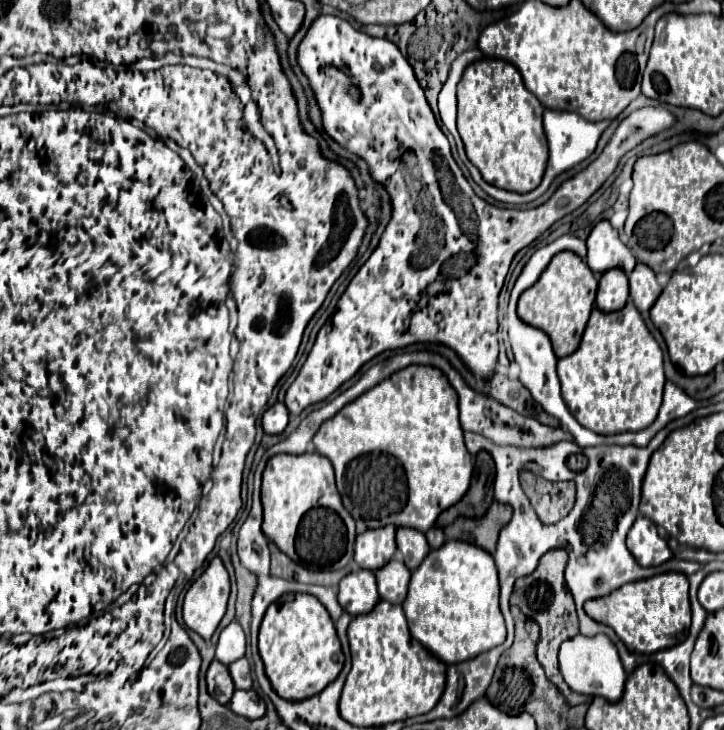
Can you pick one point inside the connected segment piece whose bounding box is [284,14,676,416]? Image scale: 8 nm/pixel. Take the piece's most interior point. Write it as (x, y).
(435, 214)

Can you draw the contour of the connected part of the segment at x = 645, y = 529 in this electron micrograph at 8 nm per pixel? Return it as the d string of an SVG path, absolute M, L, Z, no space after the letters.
M640 516L628 532L626 546L640 566L660 566L672 558L672 552L664 538L658 536L656 524Z

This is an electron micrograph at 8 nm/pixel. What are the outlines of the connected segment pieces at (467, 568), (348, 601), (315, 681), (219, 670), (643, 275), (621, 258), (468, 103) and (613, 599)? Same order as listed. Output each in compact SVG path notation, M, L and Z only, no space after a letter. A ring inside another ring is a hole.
M448 540L438 550L432 550L412 574L402 610L410 634L430 654L444 664L458 664L506 640L498 594L500 586L494 558L474 544Z
M354 570L340 580L338 602L344 612L350 616L368 614L376 602L380 600L374 572L370 570Z
M284 594L264 614L258 634L258 650L266 678L274 692L290 702L320 694L344 666L344 654L336 636L334 622L322 604L310 594Z
M212 660L208 672L206 672L206 684L208 684L208 692L214 700L218 700L220 704L228 704L228 700L232 698L234 692L234 684L232 678L228 676L228 668L224 664L220 664L218 660Z
M636 264L628 280L630 280L630 298L634 306L638 308L640 314L646 314L662 292L662 286L658 284L656 274L646 264Z
M602 220L592 228L592 232L586 240L586 246L588 246L586 262L592 268L592 272L602 274L606 270L620 268L626 274L630 274L634 264L636 264L634 254L620 240L618 232L610 226L608 220Z
M482 58L464 70L458 84L458 132L468 160L488 184L520 194L540 184L548 160L542 112L542 104L524 88L522 76L512 64Z
M668 572L654 578L630 582L604 598L588 600L584 604L584 610L592 620L610 626L630 652L652 654L664 648L672 648L684 642L684 636L688 636L690 628L688 578L684 574Z

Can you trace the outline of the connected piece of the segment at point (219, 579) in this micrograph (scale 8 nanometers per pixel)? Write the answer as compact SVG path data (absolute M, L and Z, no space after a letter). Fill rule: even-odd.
M214 556L208 568L192 582L184 596L182 620L198 632L204 640L210 640L220 624L230 594L230 578L218 556Z

